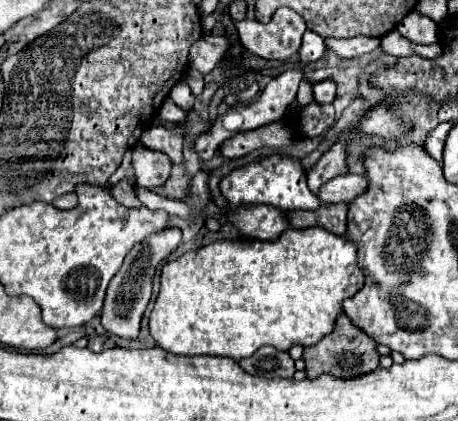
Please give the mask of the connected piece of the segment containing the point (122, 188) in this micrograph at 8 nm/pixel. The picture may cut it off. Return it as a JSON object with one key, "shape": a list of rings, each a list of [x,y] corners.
{"shape":[[[127,180],[119,182],[117,186],[113,186],[113,196],[121,202],[121,204],[127,204],[127,206],[141,206],[137,196],[135,196],[135,190],[129,186]]]}

